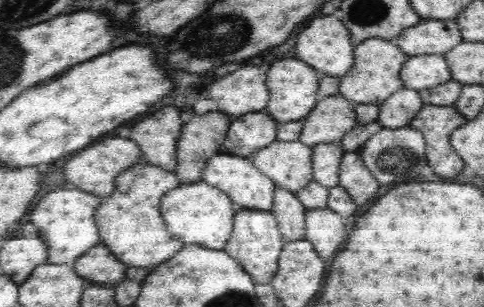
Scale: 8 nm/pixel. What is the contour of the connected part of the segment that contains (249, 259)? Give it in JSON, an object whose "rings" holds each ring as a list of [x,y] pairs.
{"rings":[[[236,208],[231,239],[227,241],[227,245],[223,249],[243,266],[256,284],[269,284],[272,277],[275,277],[281,249],[286,242],[279,233],[279,226],[271,211]]]}

